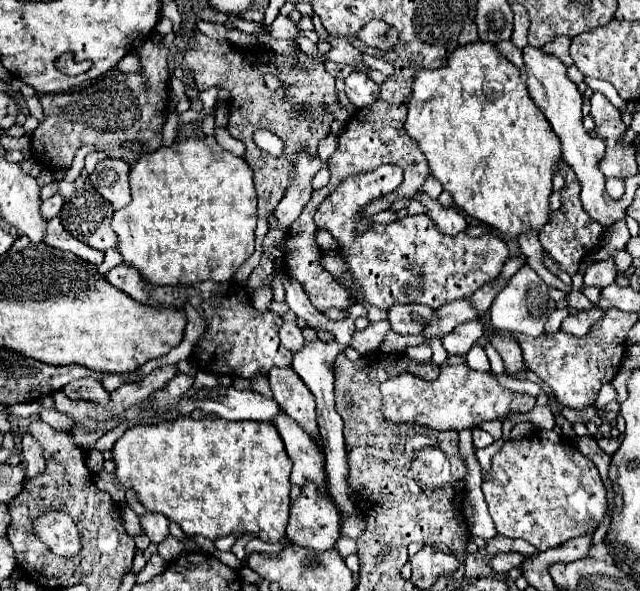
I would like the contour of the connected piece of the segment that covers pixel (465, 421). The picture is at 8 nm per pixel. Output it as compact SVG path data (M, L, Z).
M449 355L441 365L437 381L423 381L411 373L401 373L385 383L381 383L383 395L383 415L387 421L409 421L427 425L431 429L465 429L477 427L483 421L505 419L511 411L529 413L535 399L521 393L511 393L503 389L491 373L475 371L467 365L463 355Z

